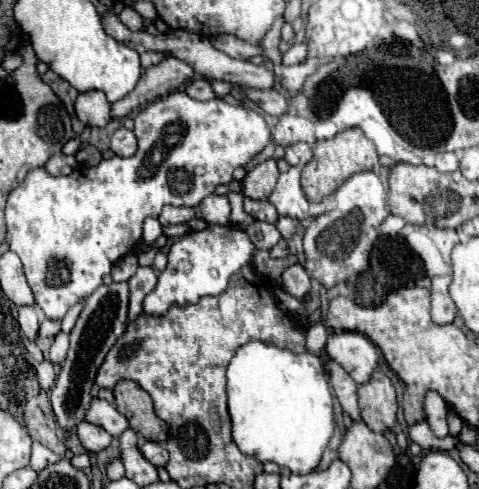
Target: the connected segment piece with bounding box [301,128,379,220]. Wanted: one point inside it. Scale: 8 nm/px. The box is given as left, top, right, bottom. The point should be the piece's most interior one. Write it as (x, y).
(334, 160)

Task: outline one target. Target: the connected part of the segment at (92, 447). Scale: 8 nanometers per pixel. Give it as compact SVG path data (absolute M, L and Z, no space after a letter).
M81 422L77 426L77 434L79 434L81 444L89 452L95 452L95 454L105 450L111 444L111 440L113 440L113 436L107 430L103 430L103 428L95 426L95 424L89 424L89 422Z

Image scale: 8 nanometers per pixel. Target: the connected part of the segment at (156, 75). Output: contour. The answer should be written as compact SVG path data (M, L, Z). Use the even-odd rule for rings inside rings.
M173 56L165 58L161 64L149 68L147 74L141 76L129 96L113 104L113 118L127 116L139 106L168 95L171 90L175 92L179 88L185 88L193 80L193 76L195 76L195 70L187 62Z

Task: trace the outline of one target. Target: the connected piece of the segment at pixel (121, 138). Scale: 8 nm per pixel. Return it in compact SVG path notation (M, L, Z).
M119 128L113 136L111 136L111 150L117 156L133 156L137 152L137 138L131 130L127 128Z

